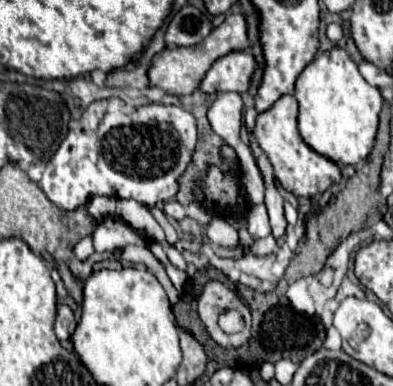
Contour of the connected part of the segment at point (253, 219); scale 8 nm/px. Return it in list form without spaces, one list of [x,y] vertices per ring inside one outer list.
[[[251,206],[247,230],[249,230],[251,238],[265,238],[271,234],[271,224],[269,224],[269,216],[267,216],[265,206]]]

